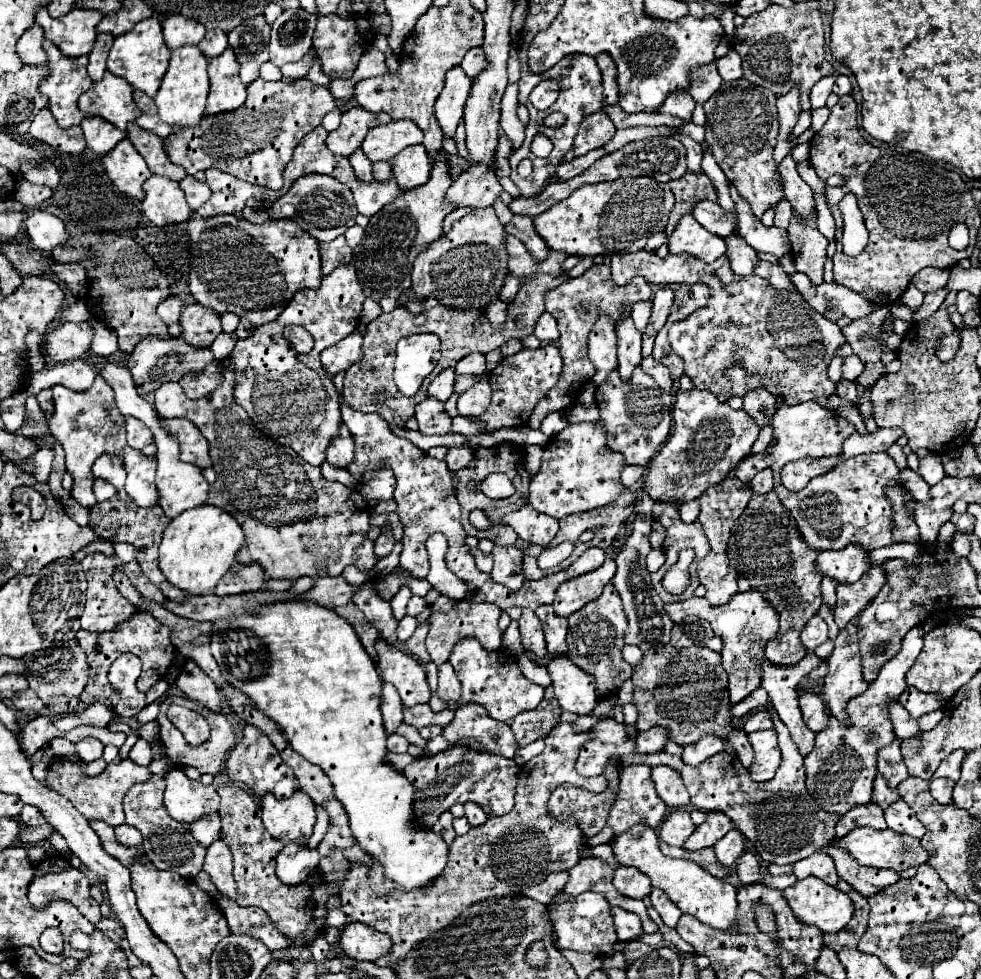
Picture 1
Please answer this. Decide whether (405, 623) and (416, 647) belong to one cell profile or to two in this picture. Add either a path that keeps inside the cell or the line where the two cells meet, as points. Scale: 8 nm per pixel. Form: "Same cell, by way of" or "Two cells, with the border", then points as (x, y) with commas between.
Two cells, with the border (403, 646), (405, 642), (414, 634), (414, 631), (418, 628), (419, 625)

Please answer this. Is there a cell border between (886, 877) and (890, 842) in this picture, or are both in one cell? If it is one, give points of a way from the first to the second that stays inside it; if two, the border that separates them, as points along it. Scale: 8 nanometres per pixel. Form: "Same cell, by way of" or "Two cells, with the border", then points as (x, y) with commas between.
Two cells, with the border (835, 840), (835, 842), (838, 842), (838, 845), (844, 846), (854, 856), (854, 859), (858, 860), (858, 863), (866, 867), (886, 868), (899, 873)

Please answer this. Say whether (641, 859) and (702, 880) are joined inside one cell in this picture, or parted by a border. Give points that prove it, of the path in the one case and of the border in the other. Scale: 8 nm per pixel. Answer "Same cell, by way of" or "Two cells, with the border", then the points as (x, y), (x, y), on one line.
Same cell, by way of (671, 868)

